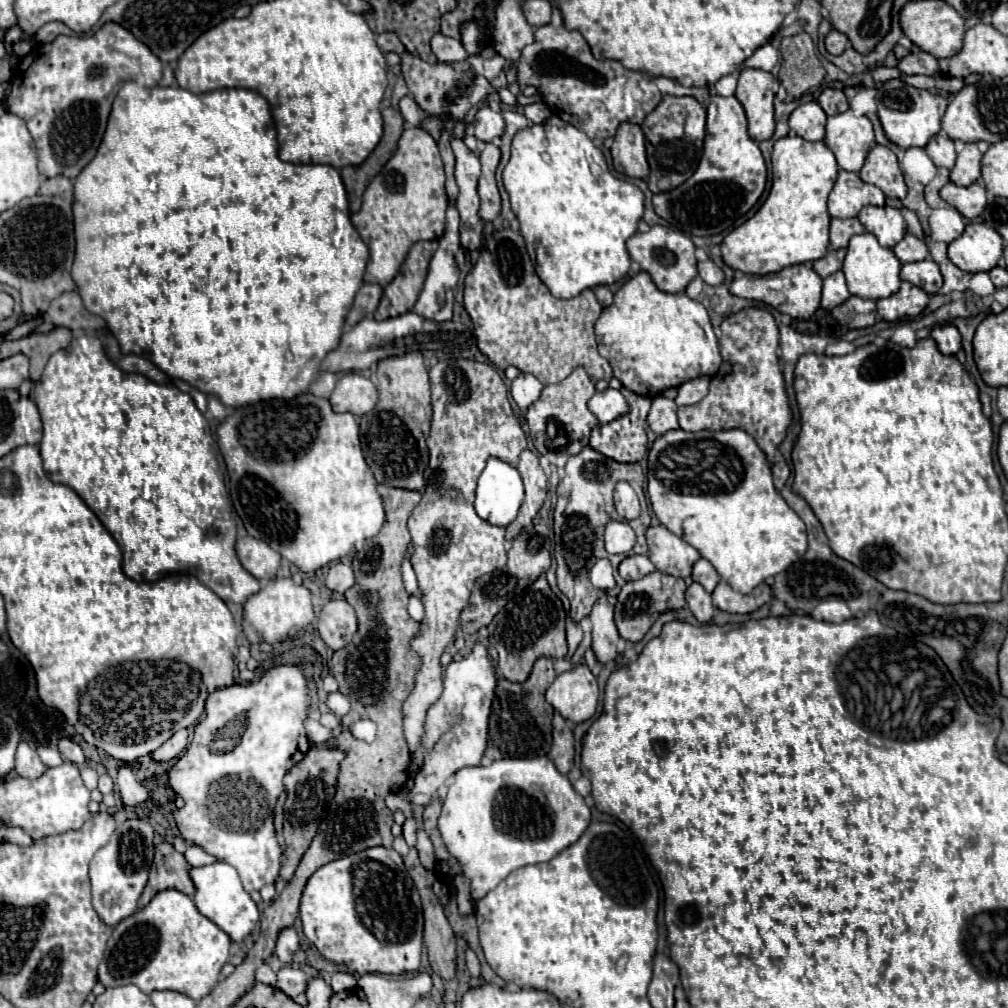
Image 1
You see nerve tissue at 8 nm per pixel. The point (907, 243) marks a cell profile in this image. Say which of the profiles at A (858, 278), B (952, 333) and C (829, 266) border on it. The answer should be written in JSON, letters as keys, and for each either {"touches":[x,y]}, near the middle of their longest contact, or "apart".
{"A":{"touches":[897,256]},"B":"apart","C":"apart"}

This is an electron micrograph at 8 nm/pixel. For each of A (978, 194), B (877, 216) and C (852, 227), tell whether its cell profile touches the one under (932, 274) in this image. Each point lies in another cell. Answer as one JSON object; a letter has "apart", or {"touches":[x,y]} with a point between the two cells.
{"A":"apart","B":"apart","C":"apart"}

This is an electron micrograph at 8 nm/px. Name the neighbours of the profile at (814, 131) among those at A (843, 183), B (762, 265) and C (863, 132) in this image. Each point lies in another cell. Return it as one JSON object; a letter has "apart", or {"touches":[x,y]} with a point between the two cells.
{"A":"apart","B":{"touches":[806,139]},"C":{"touches":[825,128]}}

